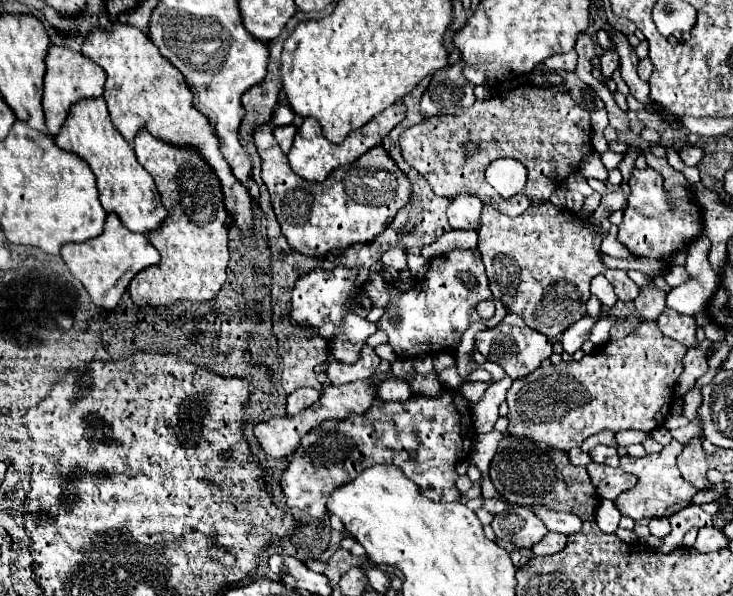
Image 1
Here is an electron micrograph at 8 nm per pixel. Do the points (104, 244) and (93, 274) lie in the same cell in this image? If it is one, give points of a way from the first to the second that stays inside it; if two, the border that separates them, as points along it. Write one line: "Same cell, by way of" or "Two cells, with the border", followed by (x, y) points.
Same cell, by way of (109, 254)

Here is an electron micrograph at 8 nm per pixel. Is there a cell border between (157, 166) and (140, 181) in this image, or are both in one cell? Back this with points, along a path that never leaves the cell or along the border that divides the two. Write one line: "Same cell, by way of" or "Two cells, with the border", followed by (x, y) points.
Two cells, with the border (132, 144), (139, 163), (150, 173), (150, 176), (153, 176), (158, 194), (161, 196), (161, 201), (167, 211)

